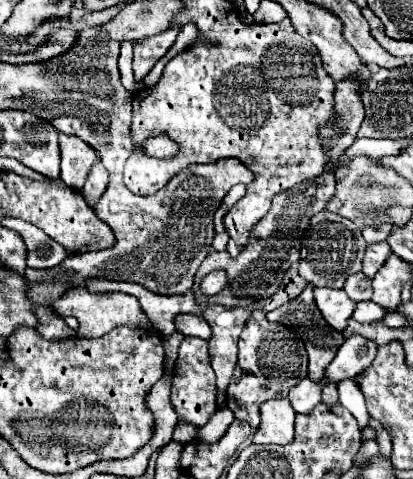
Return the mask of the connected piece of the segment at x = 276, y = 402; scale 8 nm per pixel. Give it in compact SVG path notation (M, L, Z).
M270 399L260 407L262 421L254 433L252 443L280 443L286 445L294 437L294 415L288 399Z

